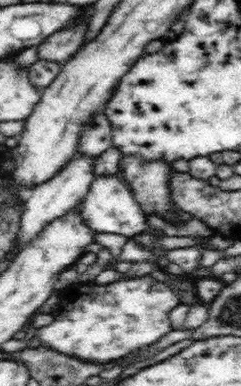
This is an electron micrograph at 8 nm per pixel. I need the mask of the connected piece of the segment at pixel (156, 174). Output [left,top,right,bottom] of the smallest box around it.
[120,155,175,216]

